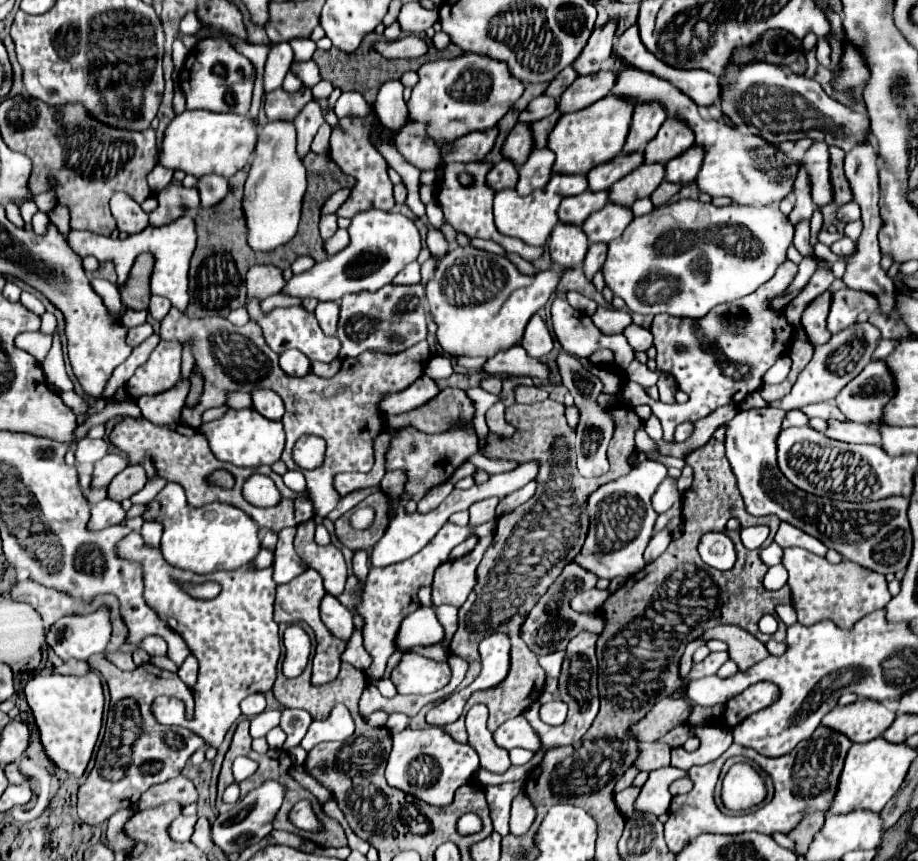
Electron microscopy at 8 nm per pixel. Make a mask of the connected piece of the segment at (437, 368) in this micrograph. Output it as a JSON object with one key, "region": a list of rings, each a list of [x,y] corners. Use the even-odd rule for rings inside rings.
{"region":[[[437,355],[430,359],[424,373],[436,380],[449,377],[453,371],[452,361],[443,355]]]}

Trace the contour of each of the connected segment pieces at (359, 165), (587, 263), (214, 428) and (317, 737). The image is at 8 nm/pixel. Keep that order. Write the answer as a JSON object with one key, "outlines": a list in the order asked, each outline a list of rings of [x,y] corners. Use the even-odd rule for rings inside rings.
{"outlines":[[[[350,117],[338,119],[338,123],[330,135],[330,151],[328,153],[330,153],[330,159],[346,175],[352,175],[356,179],[356,185],[352,187],[348,199],[336,211],[338,217],[354,217],[358,211],[372,209],[372,207],[382,209],[382,211],[390,211],[394,207],[392,181],[388,177],[388,163],[382,157],[382,153],[378,153],[374,141],[370,141],[370,137],[366,137],[366,125],[362,125],[362,121],[350,121]]],[[[592,243],[584,259],[584,275],[588,281],[592,281],[592,277],[600,271],[604,259],[606,259],[606,243],[598,243],[598,245]]],[[[228,409],[220,419],[204,423],[200,427],[204,437],[210,443],[212,453],[220,461],[228,461],[238,467],[258,467],[258,465],[272,465],[280,459],[286,433],[282,429],[282,421],[270,421],[262,417],[256,409]]],[[[344,704],[335,706],[330,716],[322,721],[313,720],[308,733],[302,739],[302,747],[310,751],[322,741],[344,741],[354,733],[354,721]]]]}

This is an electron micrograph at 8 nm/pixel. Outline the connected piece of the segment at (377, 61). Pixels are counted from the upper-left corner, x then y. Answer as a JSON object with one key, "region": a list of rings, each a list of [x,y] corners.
{"region":[[[372,33],[372,35],[368,35],[368,49],[366,47],[360,47],[354,53],[344,53],[344,51],[336,49],[336,47],[332,47],[330,51],[320,51],[318,49],[312,59],[318,63],[320,73],[322,73],[322,79],[332,81],[342,91],[360,91],[362,97],[372,105],[376,101],[376,93],[378,93],[378,89],[380,89],[380,85],[384,81],[400,79],[404,71],[410,71],[410,69],[416,71],[424,63],[422,57],[420,59],[398,59],[398,61],[390,61],[390,59],[382,57],[380,53],[374,53],[374,47],[372,47],[374,41],[376,41],[376,35]]]}

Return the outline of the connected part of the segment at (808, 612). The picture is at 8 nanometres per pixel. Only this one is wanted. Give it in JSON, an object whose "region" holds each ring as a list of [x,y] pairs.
{"region":[[[786,547],[782,565],[790,575],[788,585],[792,589],[792,607],[798,613],[800,625],[814,625],[830,619],[838,627],[850,629],[850,625],[856,625],[858,619],[882,609],[892,599],[884,575],[850,561],[832,565],[826,561],[826,557],[818,557],[802,547]]]}

